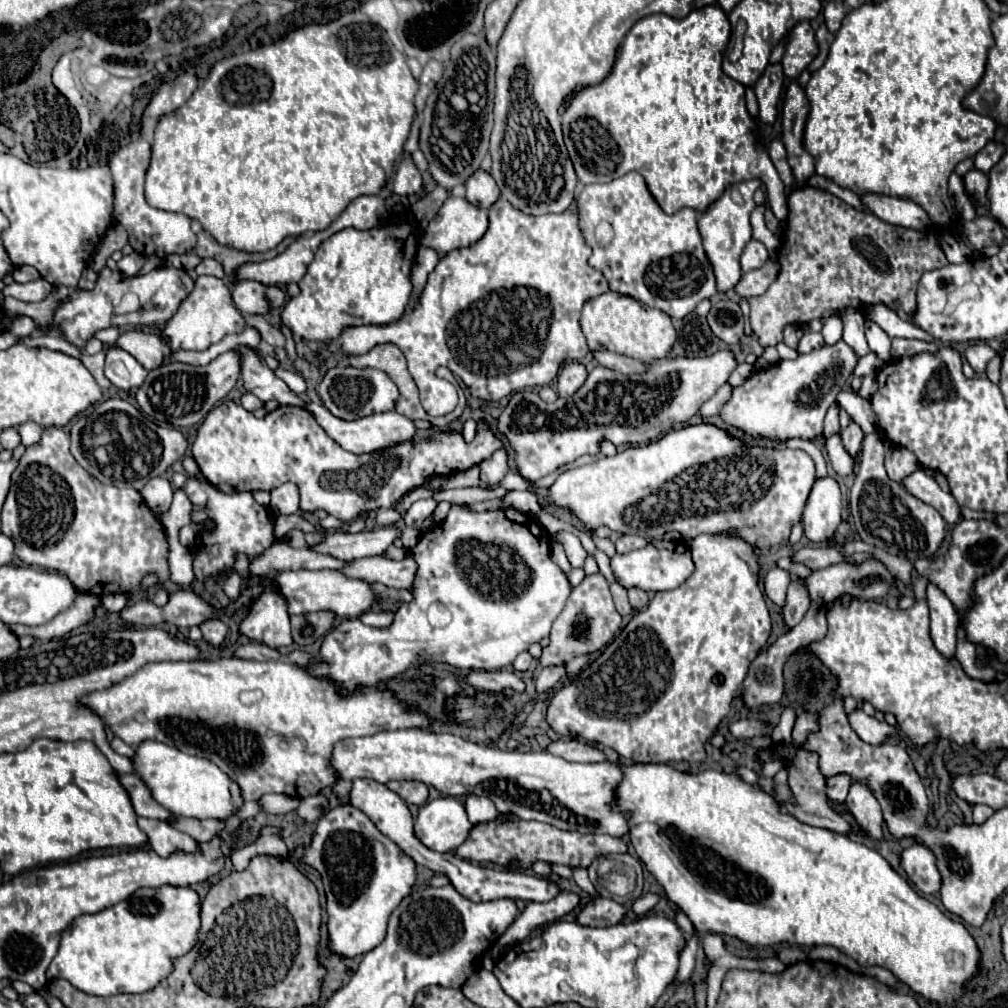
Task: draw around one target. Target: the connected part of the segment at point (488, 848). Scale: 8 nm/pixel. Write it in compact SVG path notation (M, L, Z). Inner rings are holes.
M499 814L493 822L473 826L473 832L469 834L469 838L457 848L457 856L463 860L485 860L497 866L507 866L513 858L519 858L521 868L525 870L535 860L543 860L549 864L565 864L571 868L573 866L587 868L593 860L591 854L605 856L605 854L617 854L617 852L627 852L627 844L621 838L597 836L597 834L585 836L579 832L565 832L543 822L533 822L533 820L521 822L511 814Z

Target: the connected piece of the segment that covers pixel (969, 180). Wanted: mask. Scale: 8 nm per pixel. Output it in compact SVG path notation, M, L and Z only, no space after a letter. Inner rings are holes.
M971 168L967 174L965 174L965 186L969 186L969 192L973 196L977 196L977 204L983 204L987 202L987 174L981 172L981 170L975 170Z

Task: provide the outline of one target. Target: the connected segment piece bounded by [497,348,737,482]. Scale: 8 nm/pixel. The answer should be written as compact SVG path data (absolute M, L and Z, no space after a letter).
M727 348L699 358L659 358L647 364L645 372L633 376L595 366L585 386L569 400L557 398L547 404L533 390L515 392L497 420L497 432L513 446L519 474L529 482L537 482L583 454L599 454L603 438L615 446L649 444L669 428L689 422L735 368L735 354Z

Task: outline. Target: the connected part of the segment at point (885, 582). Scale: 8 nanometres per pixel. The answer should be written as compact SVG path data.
M843 560L839 564L813 572L807 578L807 586L813 602L817 604L829 604L833 602L833 598L839 598L841 594L851 594L853 598L863 598L863 600L881 600L895 586L895 576L879 560L867 560L863 564L853 564Z

